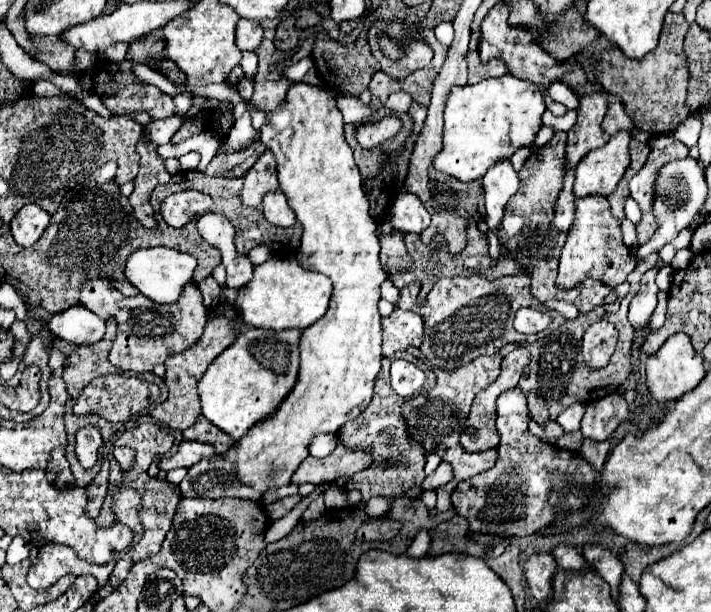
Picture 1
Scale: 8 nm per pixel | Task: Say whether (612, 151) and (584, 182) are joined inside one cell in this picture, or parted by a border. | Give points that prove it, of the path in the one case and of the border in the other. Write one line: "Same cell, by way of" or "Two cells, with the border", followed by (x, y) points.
Same cell, by way of (594, 175)

